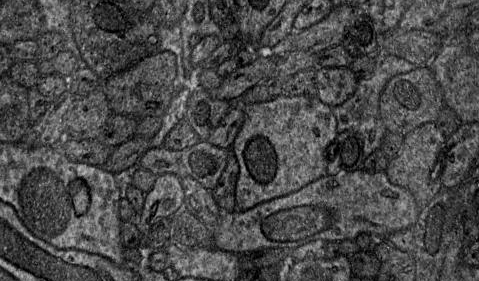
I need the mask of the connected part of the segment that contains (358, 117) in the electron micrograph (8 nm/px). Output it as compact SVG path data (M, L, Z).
M385 55L377 58L377 65L369 77L359 78L356 91L344 103L331 107L337 120L337 132L346 130L357 132L363 141L363 155L367 158L379 149L385 134L388 132L379 111L380 96L388 81L398 74L408 73L417 65L394 55Z

